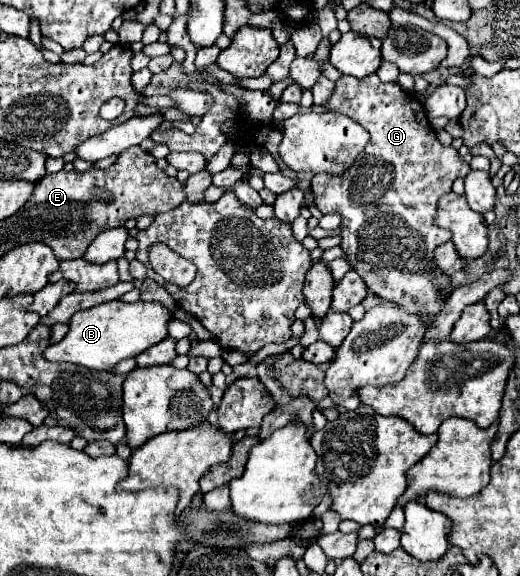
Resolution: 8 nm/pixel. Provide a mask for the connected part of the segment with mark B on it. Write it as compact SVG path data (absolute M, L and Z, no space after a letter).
M110 301L104 305L96 305L92 309L84 309L76 313L70 321L68 335L60 343L50 345L44 357L48 361L66 361L66 363L84 365L88 369L108 371L122 359L136 357L142 351L166 339L170 321L172 321L172 313L156 301L152 303L148 301L136 301L136 303Z

